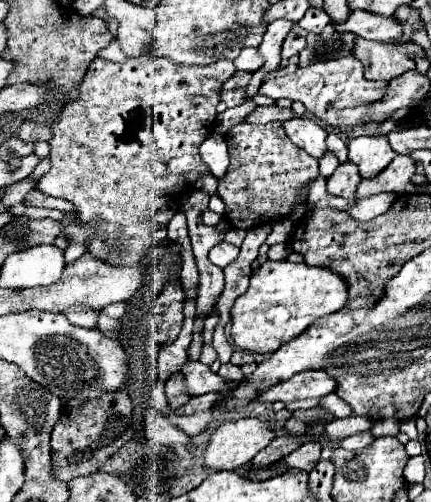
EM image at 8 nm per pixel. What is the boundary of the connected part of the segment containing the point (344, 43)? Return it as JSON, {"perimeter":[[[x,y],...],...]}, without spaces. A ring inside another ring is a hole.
{"perimeter":[[[327,25],[321,33],[307,35],[307,47],[299,53],[299,67],[311,65],[313,61],[311,51],[315,53],[315,59],[329,61],[329,59],[351,55],[353,45],[355,45],[353,33],[339,33],[335,31],[333,25]]]}

